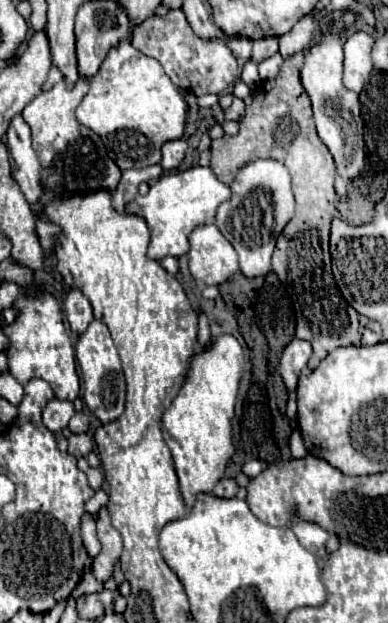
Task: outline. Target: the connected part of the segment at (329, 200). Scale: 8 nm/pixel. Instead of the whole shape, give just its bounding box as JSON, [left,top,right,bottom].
[210,48,362,370]

